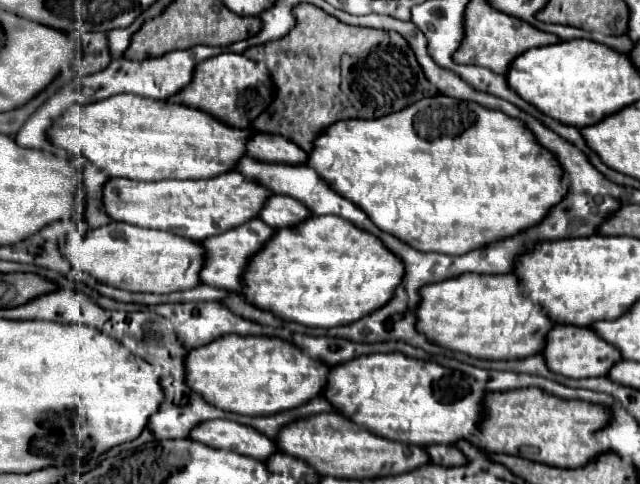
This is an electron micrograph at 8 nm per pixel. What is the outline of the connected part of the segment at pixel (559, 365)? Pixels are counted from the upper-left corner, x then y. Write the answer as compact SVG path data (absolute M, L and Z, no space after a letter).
M557 325L553 331L549 331L545 359L547 359L547 365L553 373L573 377L573 379L585 379L585 377L607 377L609 367L613 367L613 363L621 361L621 353L617 347L603 341L589 327Z

